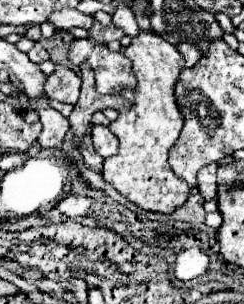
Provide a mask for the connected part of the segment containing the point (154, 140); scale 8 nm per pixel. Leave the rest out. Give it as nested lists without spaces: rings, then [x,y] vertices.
[[[140,30],[130,46],[124,48],[124,56],[132,60],[138,84],[136,88],[120,90],[120,96],[130,104],[130,108],[120,112],[110,124],[110,130],[120,140],[120,150],[116,156],[104,160],[102,174],[104,180],[140,208],[170,214],[174,208],[182,206],[190,194],[190,186],[184,184],[168,164],[168,150],[176,142],[184,122],[174,98],[174,84],[184,66],[184,58],[174,44],[166,42],[152,30]]]

